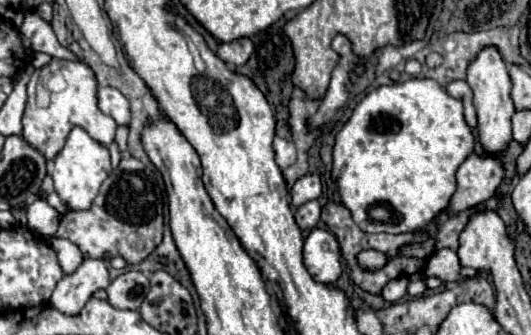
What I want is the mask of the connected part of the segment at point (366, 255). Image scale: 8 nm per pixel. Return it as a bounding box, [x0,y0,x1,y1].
[358,250,386,270]

